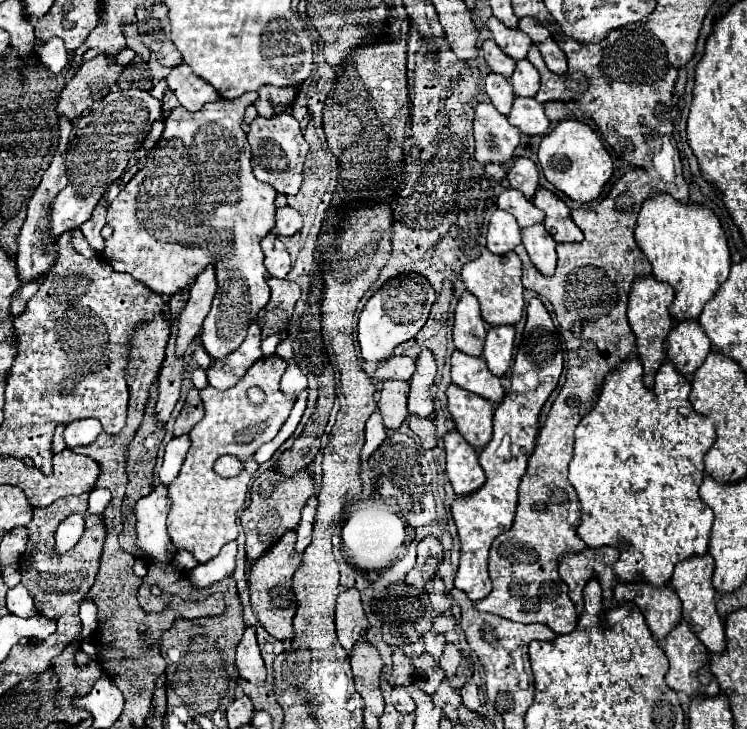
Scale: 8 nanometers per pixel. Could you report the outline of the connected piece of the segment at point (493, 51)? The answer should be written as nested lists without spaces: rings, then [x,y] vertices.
[[[486,40],[484,46],[482,46],[482,52],[484,52],[484,58],[486,58],[486,62],[488,62],[492,72],[498,72],[498,74],[502,74],[506,78],[512,76],[516,60],[510,60],[510,56],[506,56],[498,48],[498,44],[494,44],[494,40]]]

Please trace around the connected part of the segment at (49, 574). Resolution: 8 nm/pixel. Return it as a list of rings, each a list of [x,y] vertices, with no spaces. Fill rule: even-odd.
[[[88,492],[82,496],[60,498],[52,506],[34,508],[34,518],[26,526],[30,532],[30,538],[28,538],[28,548],[20,560],[22,584],[28,588],[30,596],[34,598],[38,614],[50,620],[58,620],[60,616],[66,616],[66,614],[78,614],[80,600],[88,594],[98,574],[102,544],[106,538],[104,516],[88,514],[86,508],[88,508]],[[76,512],[86,516],[84,534],[80,536],[78,544],[70,552],[66,552],[64,556],[58,556],[58,552],[54,552],[54,532],[62,520],[66,520],[70,514],[76,514]]]

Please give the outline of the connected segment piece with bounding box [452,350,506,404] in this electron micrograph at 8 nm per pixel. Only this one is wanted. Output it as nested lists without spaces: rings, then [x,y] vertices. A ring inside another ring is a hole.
[[[458,350],[452,354],[452,382],[464,390],[486,398],[492,404],[502,402],[506,396],[500,378],[496,378],[488,370],[484,358],[466,356]]]

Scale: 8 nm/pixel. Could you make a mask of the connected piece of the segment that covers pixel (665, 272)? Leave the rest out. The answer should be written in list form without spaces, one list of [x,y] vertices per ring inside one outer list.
[[[662,194],[644,202],[634,236],[638,248],[650,260],[656,280],[674,288],[672,320],[698,320],[706,302],[730,274],[730,250],[716,214],[702,204],[684,206]]]

